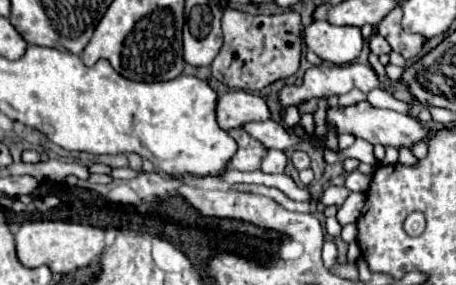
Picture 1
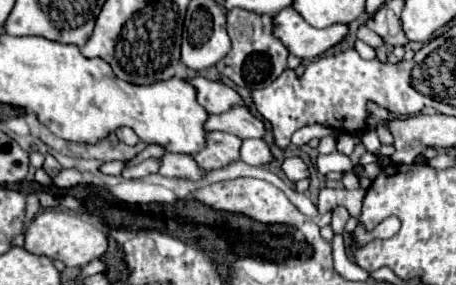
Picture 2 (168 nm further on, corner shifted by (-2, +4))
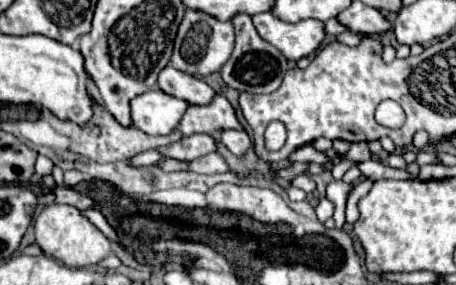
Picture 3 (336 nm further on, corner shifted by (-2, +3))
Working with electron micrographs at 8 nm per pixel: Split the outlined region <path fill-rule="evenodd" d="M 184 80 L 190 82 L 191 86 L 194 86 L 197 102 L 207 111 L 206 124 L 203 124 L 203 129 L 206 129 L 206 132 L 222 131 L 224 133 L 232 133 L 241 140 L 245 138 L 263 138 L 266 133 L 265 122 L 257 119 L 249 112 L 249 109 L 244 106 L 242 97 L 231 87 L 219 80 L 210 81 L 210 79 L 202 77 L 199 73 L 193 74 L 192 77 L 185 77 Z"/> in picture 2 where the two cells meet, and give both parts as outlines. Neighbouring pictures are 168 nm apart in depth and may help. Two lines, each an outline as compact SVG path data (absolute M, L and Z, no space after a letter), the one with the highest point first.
M199 73L193 74L192 77L185 77L184 80L194 86L197 102L203 106L207 114L226 113L229 109L234 108L234 105L244 105L242 97L219 80L210 81Z
M234 105L226 113L208 114L203 129L206 132L222 131L232 133L241 140L245 138L262 139L265 131L265 122L257 119L244 105Z

